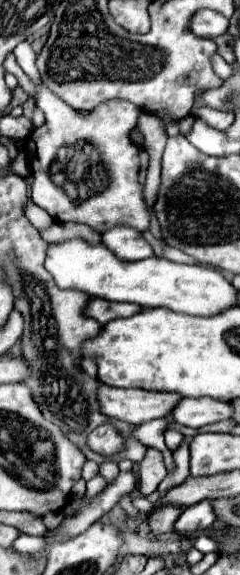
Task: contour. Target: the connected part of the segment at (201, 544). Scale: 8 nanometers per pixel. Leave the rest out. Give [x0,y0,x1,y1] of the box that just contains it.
[194,534,220,554]

